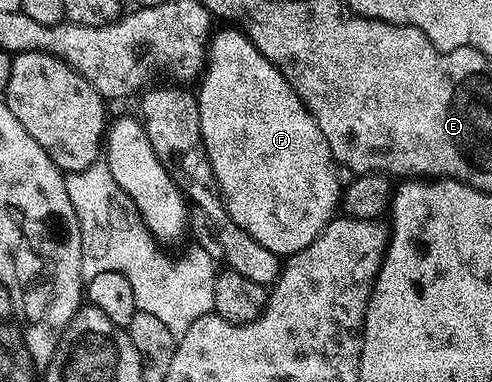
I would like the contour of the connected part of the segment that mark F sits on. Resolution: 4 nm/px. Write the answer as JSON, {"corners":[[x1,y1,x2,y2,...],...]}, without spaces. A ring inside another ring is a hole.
{"corners":[[233,26,222,28,225,28,222,32,217,33,216,31,212,35,207,49,205,71,199,80,201,89,196,89,195,92,197,105,199,106,199,126,211,162,211,170,217,179,217,186,222,200,225,201,225,209,230,218,240,228,247,230,247,234,251,234,251,238,255,238,255,242,259,242,259,246,267,246,267,250,271,250,275,255,288,258,299,250,311,246,311,242,315,242,317,235,329,225,330,220,334,219,339,208,339,201,343,196,342,181,337,181,339,165,331,154,331,146,327,146,327,138,323,138,323,130,319,130,315,118,307,110,307,106,301,101,299,94,295,94,295,90,289,85,287,78,283,78,279,69,249,41,244,32]]}

